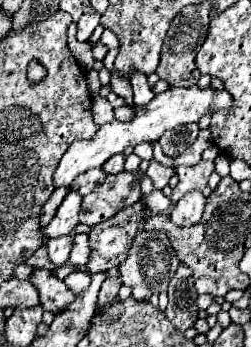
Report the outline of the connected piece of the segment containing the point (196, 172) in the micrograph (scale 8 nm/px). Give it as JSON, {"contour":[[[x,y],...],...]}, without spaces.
{"contour":[[[200,160],[196,166],[178,166],[176,172],[180,172],[180,182],[170,196],[172,204],[176,204],[186,192],[192,192],[192,190],[202,192],[204,186],[208,184],[208,176],[214,172],[214,168],[212,168],[212,162]]]}

